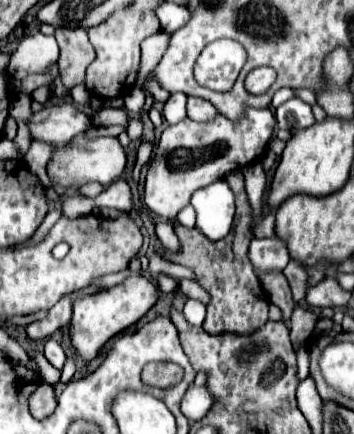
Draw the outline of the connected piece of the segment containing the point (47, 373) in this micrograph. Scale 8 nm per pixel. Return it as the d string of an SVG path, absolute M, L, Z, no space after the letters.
M34 352L32 354L32 358L38 362L38 366L40 366L40 378L46 382L46 384L50 384L50 386L56 386L58 384L58 380L60 380L60 372L44 358L44 354L40 354L40 352Z

